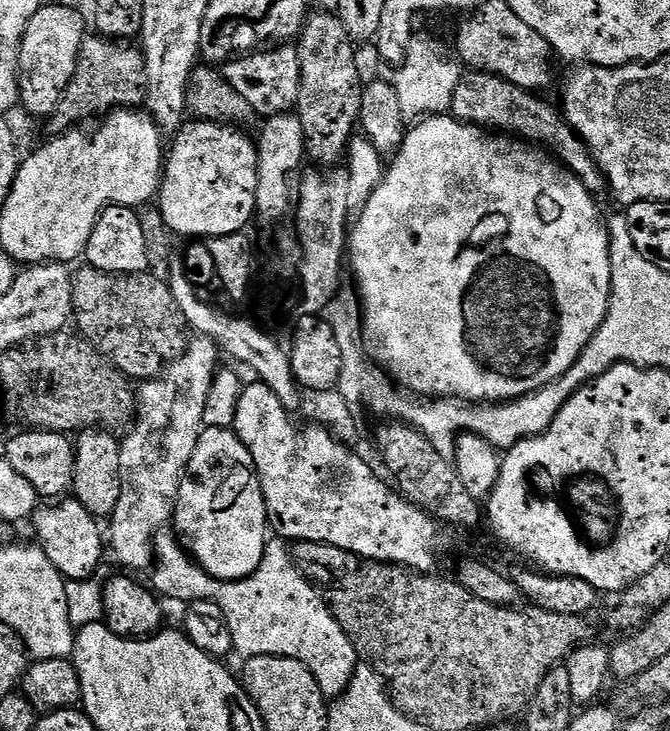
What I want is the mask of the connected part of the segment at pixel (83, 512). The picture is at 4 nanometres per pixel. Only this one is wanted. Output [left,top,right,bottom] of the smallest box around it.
[34,498,106,582]

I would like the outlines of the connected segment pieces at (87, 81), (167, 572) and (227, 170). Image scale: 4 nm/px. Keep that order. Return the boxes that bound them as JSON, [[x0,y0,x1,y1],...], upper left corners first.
[[50,38,153,134],[150,530,358,698],[158,122,260,238]]

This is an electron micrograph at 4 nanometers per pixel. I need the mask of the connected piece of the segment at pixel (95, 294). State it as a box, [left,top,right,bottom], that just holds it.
[73,266,190,382]

